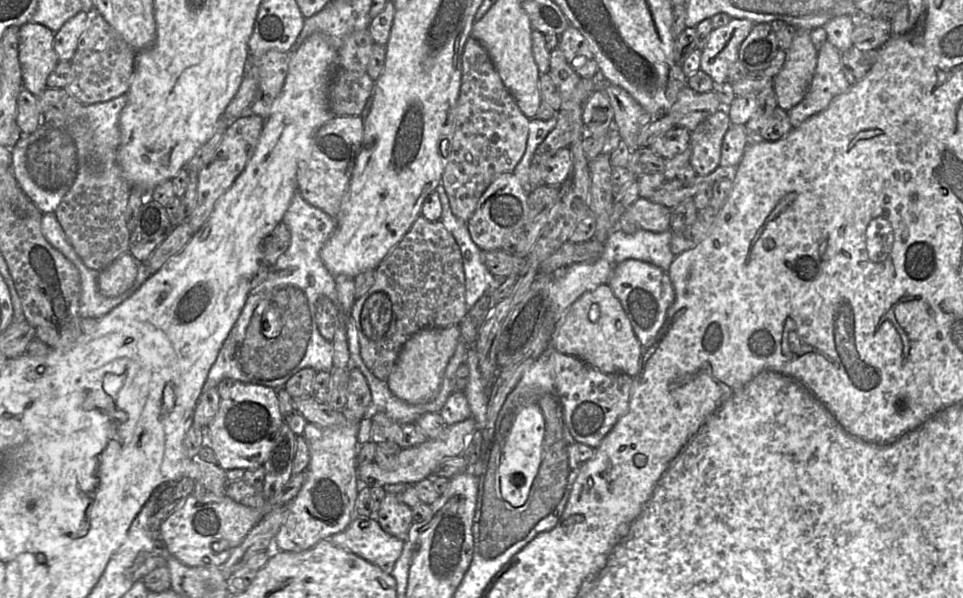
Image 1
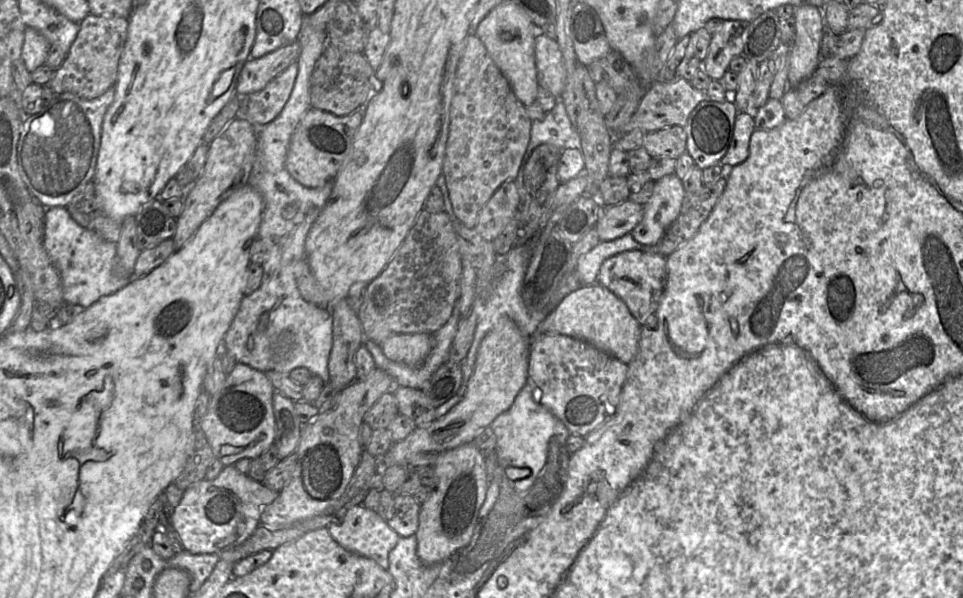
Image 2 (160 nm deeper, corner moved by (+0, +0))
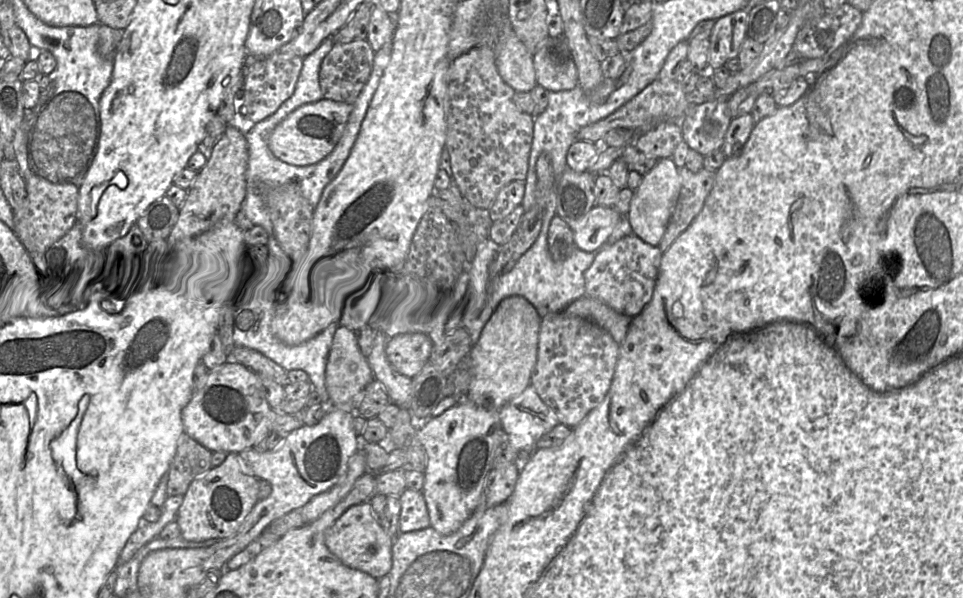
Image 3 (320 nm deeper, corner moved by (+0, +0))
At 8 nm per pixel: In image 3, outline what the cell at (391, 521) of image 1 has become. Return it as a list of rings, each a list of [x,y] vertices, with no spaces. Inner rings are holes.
[[[405,489],[398,497],[400,503],[400,532],[406,533],[429,527],[429,514],[422,491]]]

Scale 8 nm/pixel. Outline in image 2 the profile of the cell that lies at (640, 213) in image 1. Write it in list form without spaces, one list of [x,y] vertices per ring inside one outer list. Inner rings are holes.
[[[629,199],[615,206],[603,207],[595,224],[600,240],[610,241],[631,233],[641,222],[643,214],[643,206]]]

